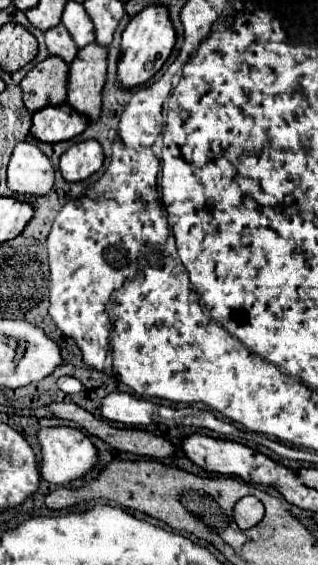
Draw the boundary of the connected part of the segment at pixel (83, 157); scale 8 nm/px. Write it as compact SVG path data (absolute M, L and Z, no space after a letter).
M84 140L70 146L60 158L60 172L66 182L80 182L100 170L104 162L102 146L96 140Z

